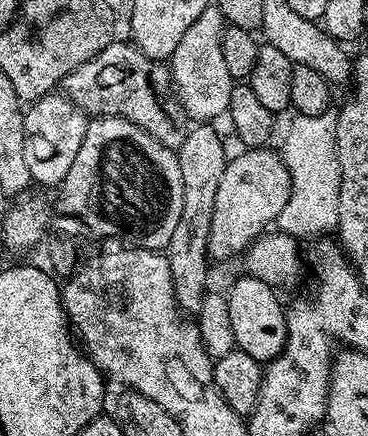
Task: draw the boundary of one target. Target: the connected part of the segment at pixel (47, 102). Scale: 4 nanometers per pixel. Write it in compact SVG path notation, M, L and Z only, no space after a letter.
M62 92L49 93L23 110L25 165L29 167L32 183L40 182L46 188L58 188L63 183L81 148L81 140L85 140L88 121L88 115L78 110Z

